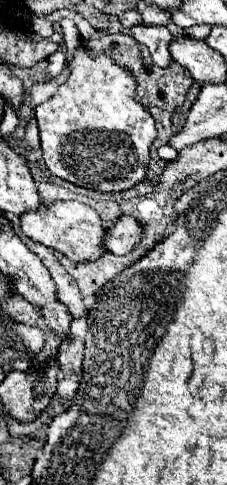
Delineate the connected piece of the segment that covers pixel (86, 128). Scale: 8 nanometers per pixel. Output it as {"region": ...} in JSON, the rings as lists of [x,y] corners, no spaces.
{"region":[[[84,40],[78,42],[74,56],[68,62],[68,80],[58,86],[56,94],[36,106],[40,142],[46,168],[72,184],[102,192],[122,192],[144,180],[150,160],[150,146],[156,140],[156,126],[150,112],[136,100],[136,76],[116,64],[106,54],[90,54]]]}

